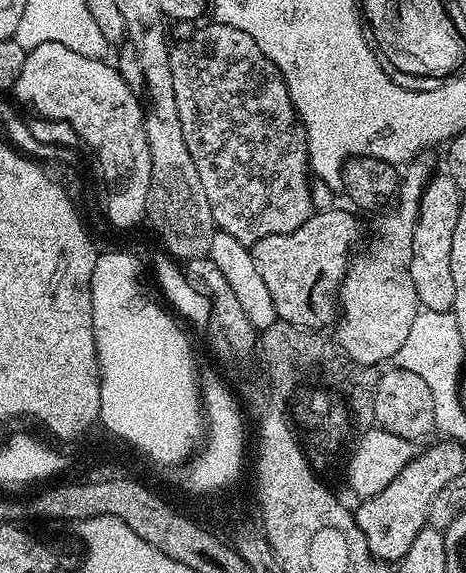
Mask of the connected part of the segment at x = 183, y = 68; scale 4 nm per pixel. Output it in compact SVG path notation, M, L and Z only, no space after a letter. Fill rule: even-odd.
M218 22L210 23L204 28L196 27L191 35L182 37L178 41L179 45L171 48L173 95L177 97L177 114L181 114L181 130L185 133L185 146L188 147L189 154L193 154L193 165L197 166L197 174L201 177L205 198L209 198L209 210L215 219L216 229L225 234L233 234L233 238L237 238L237 242L250 246L261 242L261 238L269 238L269 234L289 234L293 230L297 230L297 226L301 226L316 211L317 205L311 201L312 181L309 179L307 163L307 135L303 133L299 114L289 98L289 90L274 62L261 52L261 48L249 34L234 29L233 26Z

